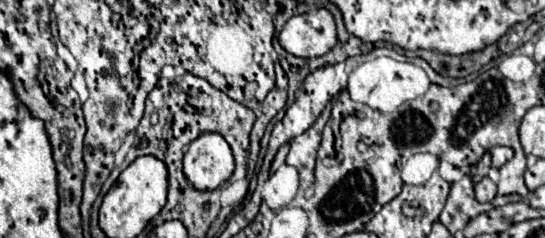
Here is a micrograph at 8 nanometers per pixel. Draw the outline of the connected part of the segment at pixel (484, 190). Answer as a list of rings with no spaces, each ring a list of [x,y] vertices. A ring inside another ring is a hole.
[[[487,176],[475,184],[475,196],[479,202],[491,202],[495,194],[497,194],[497,186]]]

